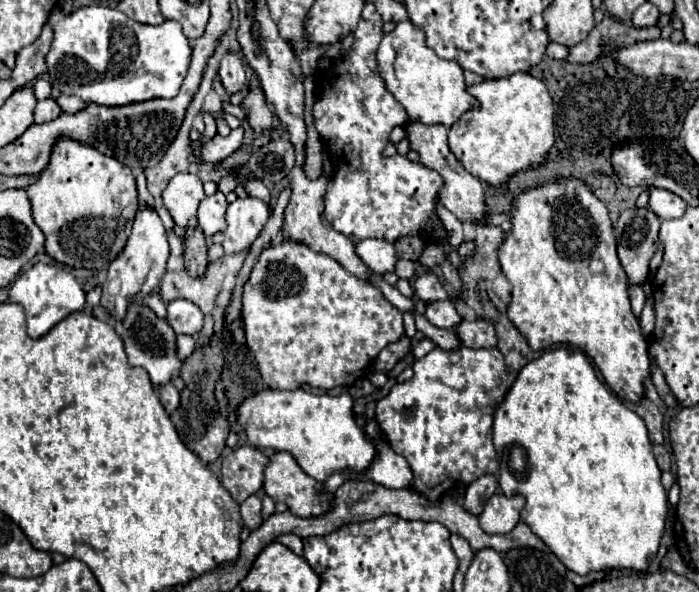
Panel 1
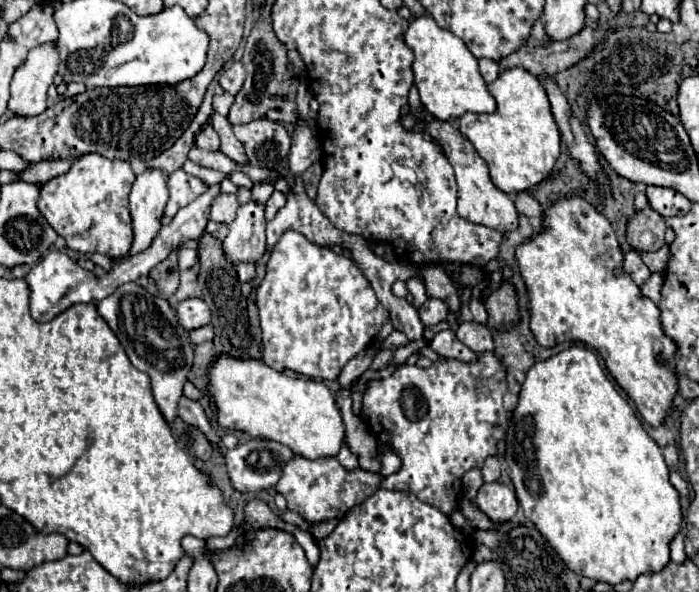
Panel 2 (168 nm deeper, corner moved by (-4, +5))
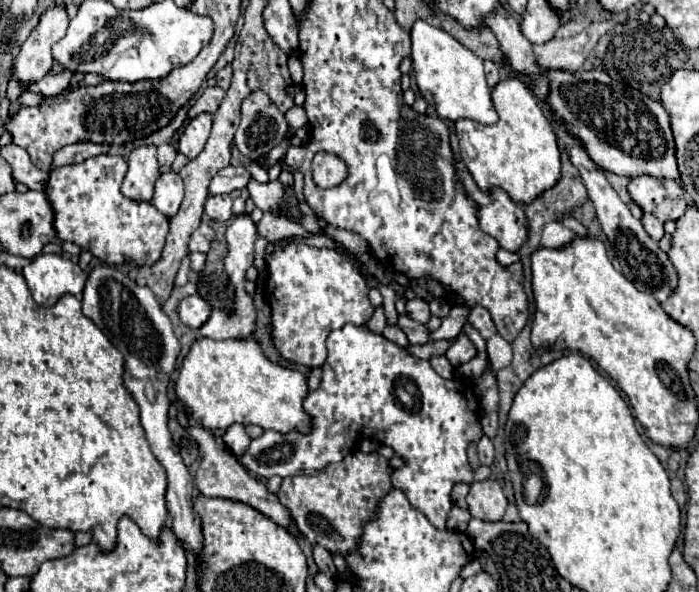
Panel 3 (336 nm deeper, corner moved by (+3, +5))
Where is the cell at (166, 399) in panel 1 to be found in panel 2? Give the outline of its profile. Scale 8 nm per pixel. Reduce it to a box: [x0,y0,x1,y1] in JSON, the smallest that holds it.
[178,397,218,443]

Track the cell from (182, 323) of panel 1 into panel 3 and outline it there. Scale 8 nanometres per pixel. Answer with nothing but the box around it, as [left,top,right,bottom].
[179,295,211,331]

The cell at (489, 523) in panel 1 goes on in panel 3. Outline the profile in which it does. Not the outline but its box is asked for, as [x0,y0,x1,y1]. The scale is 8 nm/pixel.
[467,479,507,521]

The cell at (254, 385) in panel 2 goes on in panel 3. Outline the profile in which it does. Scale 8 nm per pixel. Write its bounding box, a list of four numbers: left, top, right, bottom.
[175,337,311,433]

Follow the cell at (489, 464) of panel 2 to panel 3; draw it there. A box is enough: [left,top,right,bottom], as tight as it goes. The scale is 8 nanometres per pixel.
[477,435,493,465]

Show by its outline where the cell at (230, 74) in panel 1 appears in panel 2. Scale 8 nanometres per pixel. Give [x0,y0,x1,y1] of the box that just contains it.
[218,61,246,95]

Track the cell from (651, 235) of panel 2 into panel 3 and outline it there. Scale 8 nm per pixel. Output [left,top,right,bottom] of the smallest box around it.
[641,213,663,241]

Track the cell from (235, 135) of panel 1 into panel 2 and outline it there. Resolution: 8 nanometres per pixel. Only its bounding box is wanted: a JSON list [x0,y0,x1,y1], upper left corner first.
[196,125,220,151]

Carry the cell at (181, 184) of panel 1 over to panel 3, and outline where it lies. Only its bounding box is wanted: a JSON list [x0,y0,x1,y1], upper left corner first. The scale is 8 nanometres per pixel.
[151,173,183,215]

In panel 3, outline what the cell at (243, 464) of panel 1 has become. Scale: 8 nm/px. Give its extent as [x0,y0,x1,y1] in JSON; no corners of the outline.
[239,323,491,529]

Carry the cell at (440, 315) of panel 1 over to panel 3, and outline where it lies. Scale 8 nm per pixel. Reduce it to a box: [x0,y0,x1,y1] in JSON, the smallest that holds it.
[405,297,431,323]

